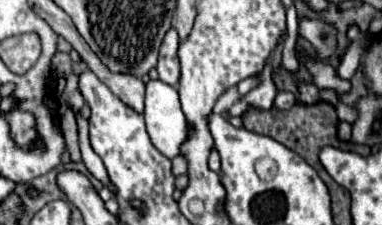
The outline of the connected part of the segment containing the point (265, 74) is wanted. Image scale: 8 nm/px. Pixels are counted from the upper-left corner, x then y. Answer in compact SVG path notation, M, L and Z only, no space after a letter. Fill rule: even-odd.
M265 67L259 73L259 85L249 95L245 95L241 101L237 101L229 109L229 115L231 117L241 115L241 111L245 111L245 107L249 107L249 103L257 103L257 107L273 107L275 97L277 97L277 87L275 87L275 83L271 79L271 69Z

